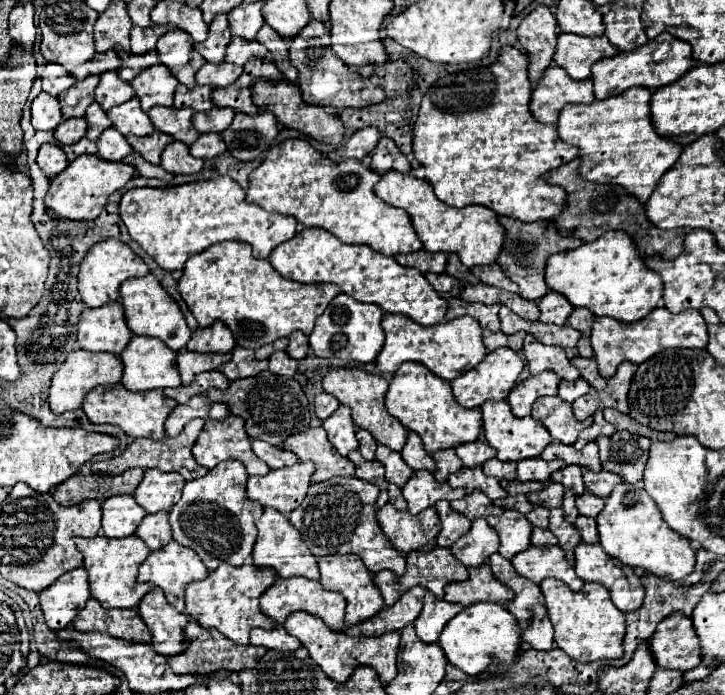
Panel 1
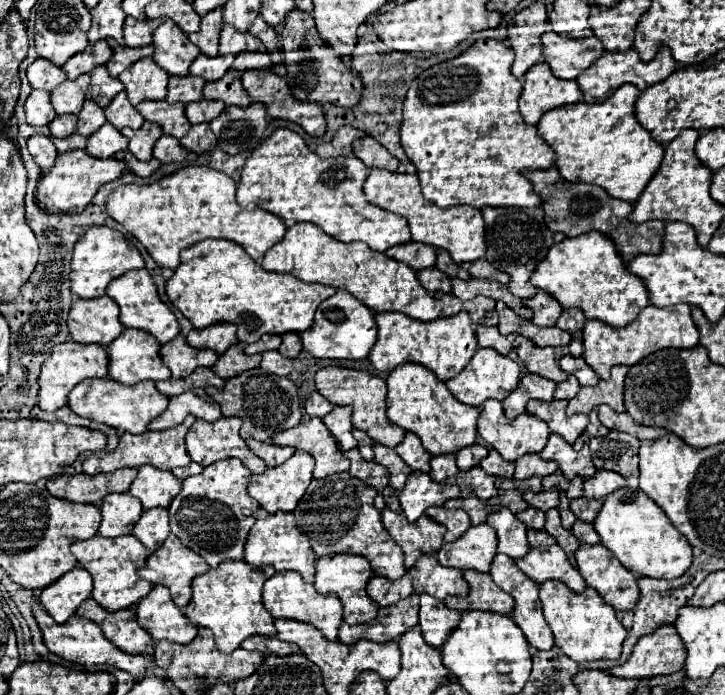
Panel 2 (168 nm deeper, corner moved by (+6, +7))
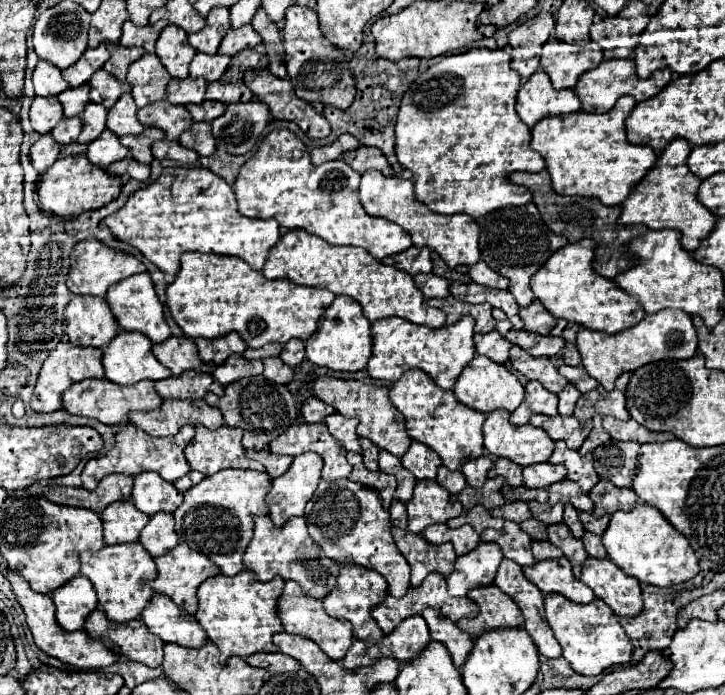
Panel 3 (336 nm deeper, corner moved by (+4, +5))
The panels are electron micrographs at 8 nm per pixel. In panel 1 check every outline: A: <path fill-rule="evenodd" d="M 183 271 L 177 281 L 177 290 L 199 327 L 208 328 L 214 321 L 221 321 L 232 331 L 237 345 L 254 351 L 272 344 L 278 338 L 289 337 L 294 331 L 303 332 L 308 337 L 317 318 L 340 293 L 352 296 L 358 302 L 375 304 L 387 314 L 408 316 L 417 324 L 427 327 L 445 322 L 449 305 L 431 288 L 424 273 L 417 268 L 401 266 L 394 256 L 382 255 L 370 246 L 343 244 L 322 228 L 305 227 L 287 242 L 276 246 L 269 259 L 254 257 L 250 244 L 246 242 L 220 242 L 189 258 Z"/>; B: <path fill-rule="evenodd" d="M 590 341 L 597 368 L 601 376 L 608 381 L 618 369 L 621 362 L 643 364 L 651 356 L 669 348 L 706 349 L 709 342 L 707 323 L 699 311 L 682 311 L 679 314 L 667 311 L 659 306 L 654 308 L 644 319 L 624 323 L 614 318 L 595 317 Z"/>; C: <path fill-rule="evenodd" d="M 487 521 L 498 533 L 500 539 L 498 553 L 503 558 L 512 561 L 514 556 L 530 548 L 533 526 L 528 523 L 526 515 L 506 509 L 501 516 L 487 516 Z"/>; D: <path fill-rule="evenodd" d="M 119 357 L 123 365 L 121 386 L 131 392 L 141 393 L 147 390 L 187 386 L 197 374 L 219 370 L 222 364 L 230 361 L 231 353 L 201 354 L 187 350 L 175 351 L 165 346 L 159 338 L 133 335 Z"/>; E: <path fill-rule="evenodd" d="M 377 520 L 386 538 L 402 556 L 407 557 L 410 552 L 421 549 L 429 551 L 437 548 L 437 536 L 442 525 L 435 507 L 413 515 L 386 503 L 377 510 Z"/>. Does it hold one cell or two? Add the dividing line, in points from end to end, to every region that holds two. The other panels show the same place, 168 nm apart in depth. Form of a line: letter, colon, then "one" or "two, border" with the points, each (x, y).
A: two, border (269, 259), (269, 263), (286, 278), (300, 283), (334, 283), (341, 292)
B: one
C: one
D: two, border (177, 351), (175, 365), (181, 384)
E: one

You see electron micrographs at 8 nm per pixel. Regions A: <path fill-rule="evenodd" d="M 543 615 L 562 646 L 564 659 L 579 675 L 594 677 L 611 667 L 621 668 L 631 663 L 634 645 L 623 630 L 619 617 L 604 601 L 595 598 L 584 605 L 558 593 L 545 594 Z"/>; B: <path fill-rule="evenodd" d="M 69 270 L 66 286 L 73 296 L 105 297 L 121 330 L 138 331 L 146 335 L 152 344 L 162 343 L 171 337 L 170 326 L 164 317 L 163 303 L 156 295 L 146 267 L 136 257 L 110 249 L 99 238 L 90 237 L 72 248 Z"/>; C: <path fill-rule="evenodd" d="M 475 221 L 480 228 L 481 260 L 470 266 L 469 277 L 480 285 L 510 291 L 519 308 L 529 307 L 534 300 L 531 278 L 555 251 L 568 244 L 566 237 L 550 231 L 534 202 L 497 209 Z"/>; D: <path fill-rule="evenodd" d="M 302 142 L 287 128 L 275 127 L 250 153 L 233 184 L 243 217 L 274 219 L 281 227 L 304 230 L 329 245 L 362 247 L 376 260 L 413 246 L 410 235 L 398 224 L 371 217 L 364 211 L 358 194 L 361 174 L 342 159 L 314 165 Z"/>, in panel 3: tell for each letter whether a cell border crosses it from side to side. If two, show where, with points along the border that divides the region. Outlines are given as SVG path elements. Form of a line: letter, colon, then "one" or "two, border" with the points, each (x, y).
A: one
B: two, border (146, 272), (134, 273), (118, 280), (105, 292), (105, 296)
C: two, border (481, 260), (507, 278), (507, 289)
D: one

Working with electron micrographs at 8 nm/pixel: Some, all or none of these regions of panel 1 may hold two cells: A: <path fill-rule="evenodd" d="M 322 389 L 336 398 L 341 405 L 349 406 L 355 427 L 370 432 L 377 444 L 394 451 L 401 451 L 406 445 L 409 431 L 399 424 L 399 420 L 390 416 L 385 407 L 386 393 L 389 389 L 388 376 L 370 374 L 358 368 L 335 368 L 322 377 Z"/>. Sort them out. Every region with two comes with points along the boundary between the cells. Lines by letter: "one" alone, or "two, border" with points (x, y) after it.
A: one

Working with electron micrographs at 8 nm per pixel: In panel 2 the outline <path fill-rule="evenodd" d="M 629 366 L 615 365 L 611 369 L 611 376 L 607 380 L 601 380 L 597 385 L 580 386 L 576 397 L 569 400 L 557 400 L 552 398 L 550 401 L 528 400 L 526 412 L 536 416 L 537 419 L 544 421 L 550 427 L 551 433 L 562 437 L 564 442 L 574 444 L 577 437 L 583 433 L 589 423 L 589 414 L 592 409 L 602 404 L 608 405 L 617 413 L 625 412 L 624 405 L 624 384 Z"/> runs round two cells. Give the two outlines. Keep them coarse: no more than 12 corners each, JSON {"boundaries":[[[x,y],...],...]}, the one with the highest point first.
{"boundaries":[[[615,365],[607,380],[580,386],[567,415],[590,414],[602,404],[625,412],[622,391],[629,366]],[[528,400],[526,412],[574,444],[589,414],[567,415],[567,400]]]}

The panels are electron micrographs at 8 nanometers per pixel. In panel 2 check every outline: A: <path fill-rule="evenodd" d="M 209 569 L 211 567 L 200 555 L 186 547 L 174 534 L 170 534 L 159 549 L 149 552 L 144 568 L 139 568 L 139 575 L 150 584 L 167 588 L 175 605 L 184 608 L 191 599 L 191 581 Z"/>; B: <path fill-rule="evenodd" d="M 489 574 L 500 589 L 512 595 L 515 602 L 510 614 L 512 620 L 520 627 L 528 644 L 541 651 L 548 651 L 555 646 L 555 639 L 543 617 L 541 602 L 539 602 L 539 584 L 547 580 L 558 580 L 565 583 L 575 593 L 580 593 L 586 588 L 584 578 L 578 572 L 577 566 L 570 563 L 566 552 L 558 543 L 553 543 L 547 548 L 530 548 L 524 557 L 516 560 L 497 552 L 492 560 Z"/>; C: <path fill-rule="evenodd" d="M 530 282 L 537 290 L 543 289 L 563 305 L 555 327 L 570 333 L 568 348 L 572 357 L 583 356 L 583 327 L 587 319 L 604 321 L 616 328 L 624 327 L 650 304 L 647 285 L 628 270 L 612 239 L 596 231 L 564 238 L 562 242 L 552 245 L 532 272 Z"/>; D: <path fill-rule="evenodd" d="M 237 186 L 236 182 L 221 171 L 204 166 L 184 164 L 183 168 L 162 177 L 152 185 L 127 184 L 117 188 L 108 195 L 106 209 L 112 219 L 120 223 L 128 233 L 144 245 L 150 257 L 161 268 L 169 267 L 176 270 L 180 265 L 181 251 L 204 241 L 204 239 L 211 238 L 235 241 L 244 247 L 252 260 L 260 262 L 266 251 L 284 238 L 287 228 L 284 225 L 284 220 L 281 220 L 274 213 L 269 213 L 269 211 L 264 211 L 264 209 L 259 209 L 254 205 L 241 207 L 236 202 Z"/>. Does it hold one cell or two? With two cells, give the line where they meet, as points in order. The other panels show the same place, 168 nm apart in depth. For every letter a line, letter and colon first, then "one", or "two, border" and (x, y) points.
A: one
B: two, border (515, 560), (513, 562), (538, 584)
C: two, border (563, 308), (578, 308), (586, 320)
D: one

